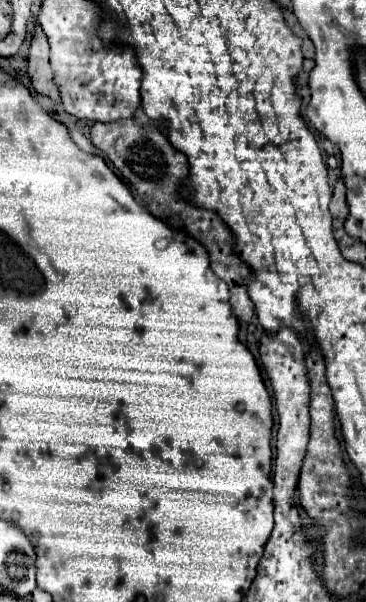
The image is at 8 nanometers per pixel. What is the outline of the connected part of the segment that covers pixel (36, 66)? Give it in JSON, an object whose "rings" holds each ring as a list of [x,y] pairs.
{"rings":[[[35,24],[33,30],[33,42],[29,48],[29,76],[33,82],[33,88],[49,98],[53,98],[55,102],[59,100],[59,92],[55,90],[53,78],[51,78],[51,68],[49,68],[49,46],[47,46],[47,38],[41,30],[39,24]]]}

